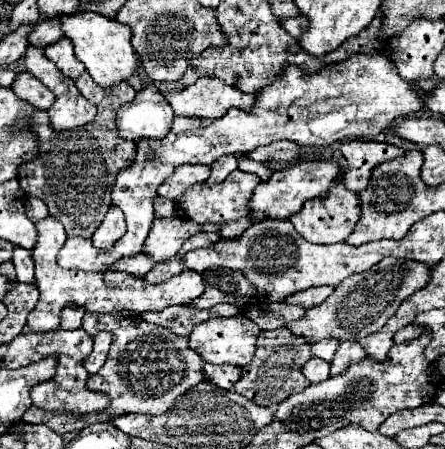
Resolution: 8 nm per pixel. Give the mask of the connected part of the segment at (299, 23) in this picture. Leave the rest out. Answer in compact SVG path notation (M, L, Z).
M294 17L294 19L280 19L280 23L286 27L286 31L290 31L292 33L292 37L300 37L300 35L304 35L304 31L306 31L306 27L308 27L308 23L306 23L308 19L304 19L304 17Z

